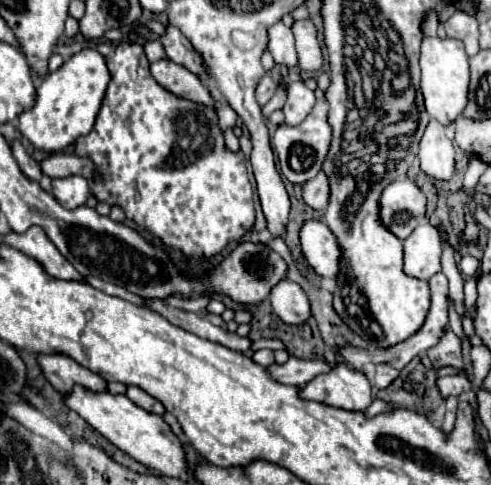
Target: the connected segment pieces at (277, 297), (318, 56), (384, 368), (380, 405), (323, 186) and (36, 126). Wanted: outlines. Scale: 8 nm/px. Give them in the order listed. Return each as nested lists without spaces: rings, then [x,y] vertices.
[[[280,281],[280,285],[276,285],[276,289],[272,289],[272,297],[270,303],[276,311],[276,315],[288,323],[288,325],[302,325],[308,321],[308,311],[310,311],[310,303],[308,303],[308,295],[302,291],[300,285],[288,281]]]
[[[296,21],[292,27],[298,49],[298,67],[306,73],[316,73],[324,65],[324,53],[318,43],[318,31],[312,21]]]
[[[376,365],[376,379],[374,385],[378,389],[386,389],[388,385],[392,385],[392,381],[398,377],[398,371],[392,369],[390,365]]]
[[[374,399],[372,404],[365,411],[365,415],[366,417],[370,418],[380,413],[390,411],[392,408],[393,406],[390,403],[381,399]]]
[[[320,171],[312,181],[306,181],[302,185],[302,189],[304,189],[306,205],[310,205],[312,209],[318,209],[318,211],[326,209],[328,199],[330,199],[330,183],[328,183],[326,173]]]
[[[84,49],[72,55],[56,73],[50,73],[42,79],[36,91],[36,105],[18,115],[18,131],[34,145],[34,149],[56,153],[72,145],[78,137],[90,133],[106,87],[106,59],[94,49]]]

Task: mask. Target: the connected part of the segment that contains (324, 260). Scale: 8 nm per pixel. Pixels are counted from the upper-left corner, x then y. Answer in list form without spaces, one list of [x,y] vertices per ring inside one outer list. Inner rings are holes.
[[[306,221],[300,231],[302,253],[320,277],[336,279],[340,273],[342,247],[324,221]]]

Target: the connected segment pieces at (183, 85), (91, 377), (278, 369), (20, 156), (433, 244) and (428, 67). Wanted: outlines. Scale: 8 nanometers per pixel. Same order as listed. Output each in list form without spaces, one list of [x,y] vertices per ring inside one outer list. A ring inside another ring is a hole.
[[[170,59],[156,61],[150,65],[150,73],[170,93],[174,93],[178,97],[192,99],[202,105],[214,105],[210,91],[202,85],[202,81],[194,73],[190,73],[182,65],[176,65]]]
[[[38,355],[44,375],[60,395],[70,395],[74,385],[82,385],[92,393],[106,391],[106,381],[90,369],[78,365],[66,355]]]
[[[290,357],[288,363],[284,365],[272,365],[268,367],[270,375],[284,383],[284,385],[296,385],[296,387],[304,387],[308,381],[312,381],[316,375],[328,373],[330,365],[326,361],[306,361],[306,359],[296,359]]]
[[[14,139],[14,141],[10,141],[10,149],[12,149],[12,155],[14,155],[14,159],[18,161],[22,173],[24,173],[26,177],[34,179],[34,181],[40,181],[40,177],[42,177],[42,169],[40,169],[40,165],[38,165],[38,163],[24,151],[22,143],[20,143],[18,139]]]
[[[420,223],[408,239],[404,239],[404,273],[428,281],[440,271],[442,243],[438,231],[430,223]]]
[[[424,37],[422,39],[422,55],[420,55],[422,81],[420,89],[424,95],[426,111],[430,117],[438,119],[442,125],[450,125],[464,111],[468,103],[468,55],[464,53],[464,43],[458,39],[440,39],[440,37]]]

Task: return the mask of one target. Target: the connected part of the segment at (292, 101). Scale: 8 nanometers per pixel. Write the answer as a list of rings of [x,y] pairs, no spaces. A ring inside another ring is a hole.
[[[296,81],[288,85],[288,101],[284,107],[286,125],[298,125],[302,123],[314,105],[314,91],[310,91],[304,81]]]

